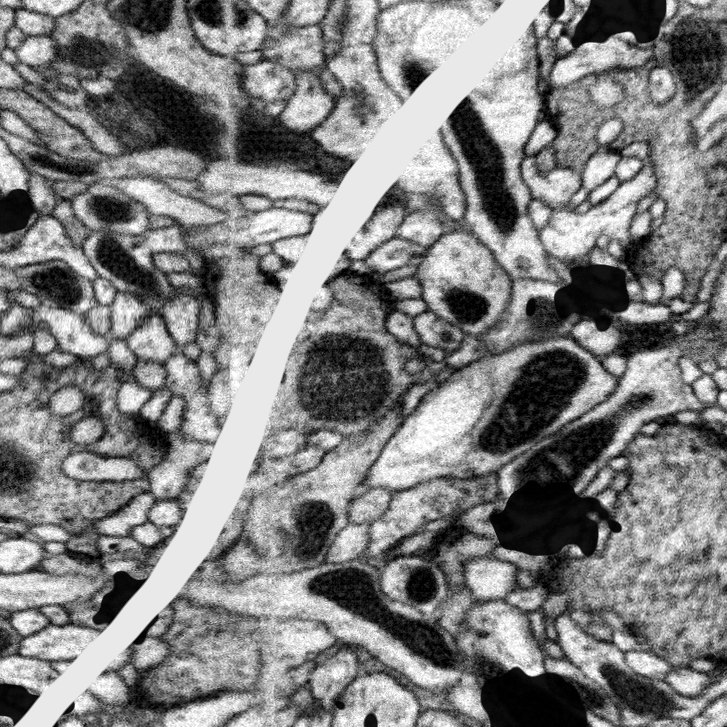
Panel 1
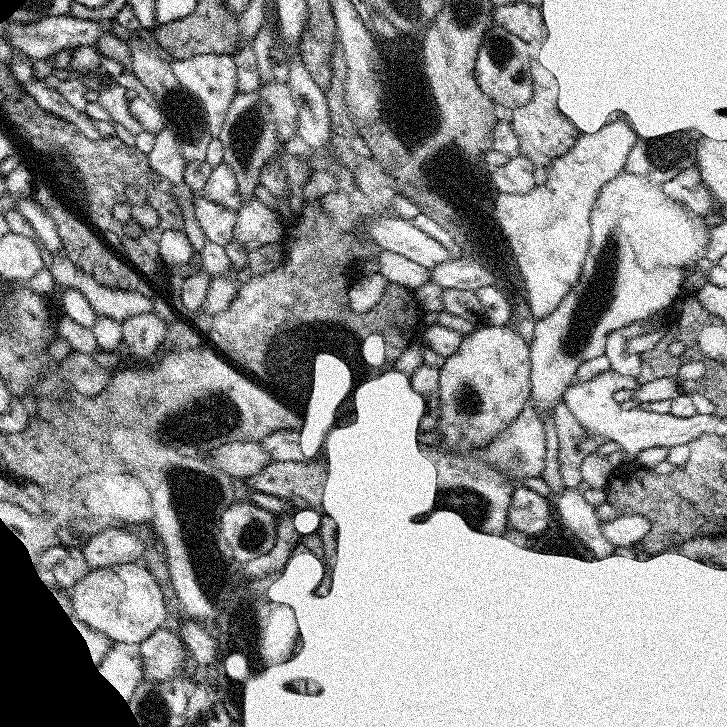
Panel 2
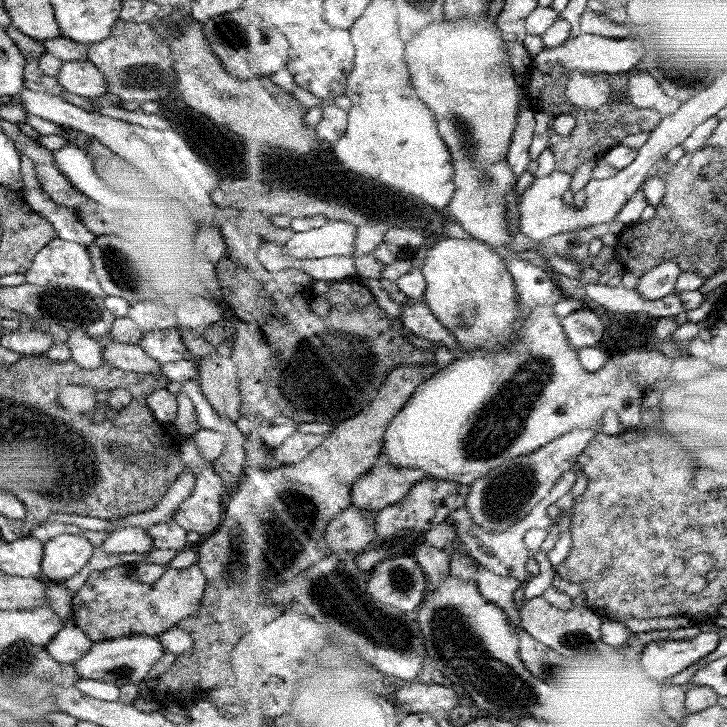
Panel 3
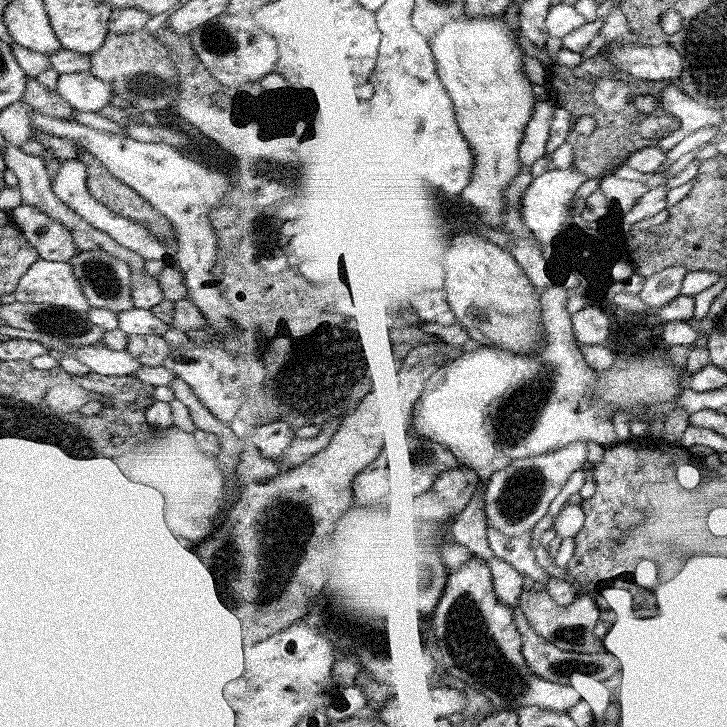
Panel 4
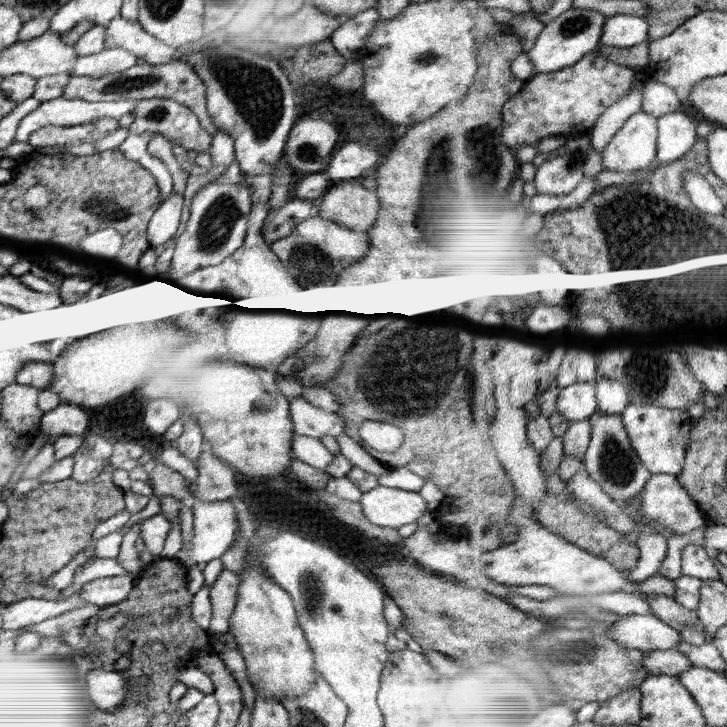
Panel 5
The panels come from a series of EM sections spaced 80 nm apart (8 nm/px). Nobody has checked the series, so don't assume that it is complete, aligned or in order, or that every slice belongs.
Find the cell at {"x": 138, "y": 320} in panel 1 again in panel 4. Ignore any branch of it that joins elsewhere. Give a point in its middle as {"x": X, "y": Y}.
{"x": 136, "y": 321}

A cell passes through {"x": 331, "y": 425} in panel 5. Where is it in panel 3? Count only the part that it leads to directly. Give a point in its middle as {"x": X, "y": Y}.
{"x": 419, "y": 320}

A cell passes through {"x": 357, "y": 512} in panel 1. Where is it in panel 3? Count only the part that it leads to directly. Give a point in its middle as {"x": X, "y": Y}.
{"x": 384, "y": 486}

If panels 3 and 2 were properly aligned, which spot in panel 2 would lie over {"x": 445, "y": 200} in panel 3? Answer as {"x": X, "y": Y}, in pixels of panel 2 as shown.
{"x": 541, "y": 311}

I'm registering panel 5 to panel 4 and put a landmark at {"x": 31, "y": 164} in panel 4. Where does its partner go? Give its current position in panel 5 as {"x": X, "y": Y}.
{"x": 700, "y": 568}

